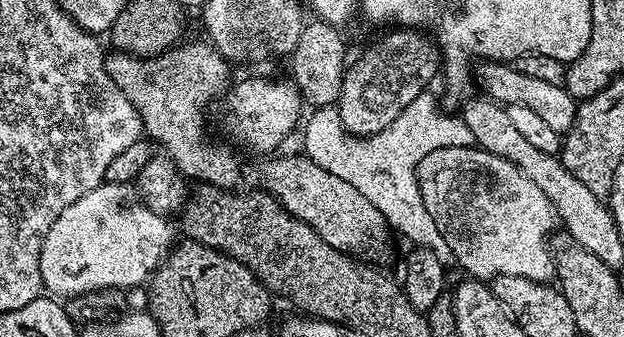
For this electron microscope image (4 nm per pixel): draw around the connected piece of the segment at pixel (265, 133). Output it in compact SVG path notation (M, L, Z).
M245 78L245 79L242 80L242 82L237 82L237 83L236 83L236 82L237 82L237 81L234 81L234 82L232 83L231 89L228 91L228 93L226 93L226 94L224 95L224 98L223 98L223 103L225 102L225 118L226 118L227 121L229 121L229 126L230 126L230 128L233 129L233 138L234 138L234 140L232 139L232 141L233 141L234 143L236 143L236 145L237 145L238 147L240 147L239 145L241 145L241 146L246 146L247 149L249 149L249 150L254 150L254 152L257 153L257 154L265 154L265 153L266 153L265 155L268 155L270 152L273 152L273 151L269 151L269 152L268 152L268 150L273 150L273 149L276 148L276 146L281 146L281 145L283 145L284 142L285 142L285 137L287 137L288 134L291 133L292 130L296 128L296 126L297 126L297 121L299 121L299 122L298 122L298 126L299 126L299 123L302 121L302 118L301 118L301 106L303 107L303 99L302 99L301 93L299 93L299 91L297 90L297 85L294 84L294 82L293 82L292 80L286 80L286 79L285 79L285 82L284 82L284 80L281 79L281 78Z

